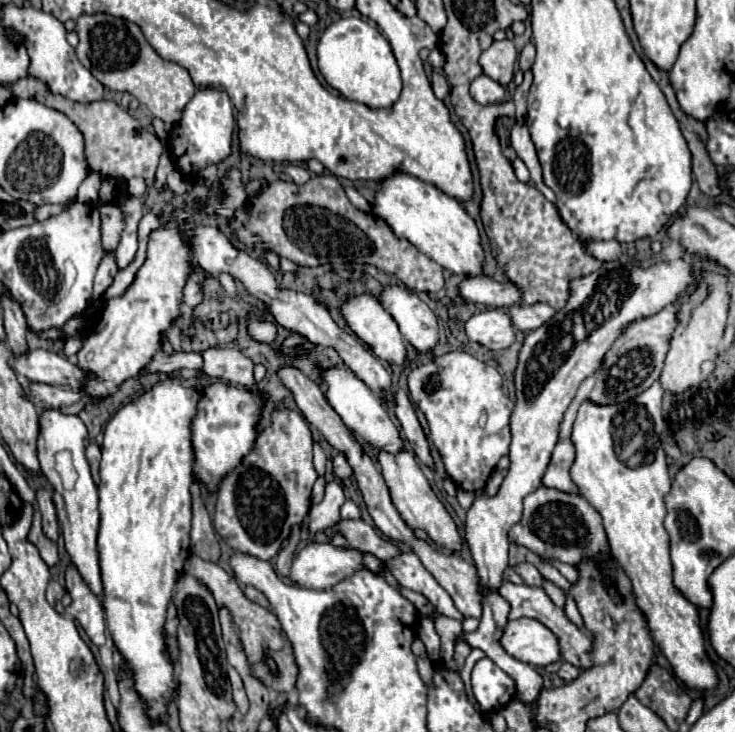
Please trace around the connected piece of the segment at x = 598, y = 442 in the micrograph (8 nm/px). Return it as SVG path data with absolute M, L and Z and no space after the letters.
M655 382L651 388L647 388L637 398L625 404L601 406L601 404L593 404L591 400L581 402L571 430L571 442L575 446L571 480L579 488L579 494L601 514L609 538L611 554L621 566L621 570L627 574L627 578L631 580L631 596L637 608L643 612L655 644L671 662L677 678L681 678L685 686L693 690L711 690L717 686L717 674L703 650L703 632L699 626L697 608L689 600L685 600L679 594L679 590L673 586L673 570L669 560L669 534L663 528L663 520L667 512L663 496L671 488L671 478L667 474L665 452L659 442L659 424L663 424L661 398L663 398L663 388L659 382Z

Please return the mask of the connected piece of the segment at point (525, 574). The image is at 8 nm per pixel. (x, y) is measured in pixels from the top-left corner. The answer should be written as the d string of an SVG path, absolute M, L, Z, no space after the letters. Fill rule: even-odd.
M517 564L515 566L515 572L523 578L523 582L525 584L529 584L529 586L541 586L543 584L543 576L539 574L539 570L533 566L533 564Z

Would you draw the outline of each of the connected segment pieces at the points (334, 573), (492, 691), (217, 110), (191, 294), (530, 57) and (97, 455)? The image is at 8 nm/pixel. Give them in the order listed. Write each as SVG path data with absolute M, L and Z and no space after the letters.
M311 542L307 544L303 550L297 552L297 556L293 558L293 566L291 566L291 576L293 576L293 582L303 586L303 588L313 588L313 590L325 590L325 588L333 588L335 584L339 584L341 580L353 576L353 572L361 570L361 568L367 568L371 572L381 572L383 570L383 562L379 558L375 558L373 554L367 554L367 552L361 552L361 550L355 550L355 548L339 548L339 546L333 546L329 542L325 544L317 544L317 542Z
M483 658L475 664L471 684L477 702L487 714L497 712L515 696L513 678L503 672L491 658Z
M205 88L197 90L195 96L189 100L189 104L183 110L181 122L175 124L175 128L169 134L169 142L173 148L173 158L179 170L185 174L193 174L205 164L219 164L225 160L231 152L231 140L233 140L233 104L229 96L217 88Z
M188 279L183 288L183 300L187 306L191 304L199 304L203 300L203 292L201 292L201 286L195 282L195 280Z
M529 42L523 50L521 50L521 54L519 54L519 68L525 72L525 70L529 70L531 66L533 66L533 60L535 60L535 46Z
M89 444L87 446L87 460L91 464L91 472L93 472L93 480L95 484L100 483L99 465L101 460L101 448L97 444Z

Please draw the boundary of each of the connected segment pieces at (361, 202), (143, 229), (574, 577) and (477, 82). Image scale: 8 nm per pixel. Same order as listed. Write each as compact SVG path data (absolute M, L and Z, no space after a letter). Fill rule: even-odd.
M349 186L349 188L345 188L345 192L347 192L347 196L349 196L349 200L351 200L351 204L357 208L357 210L361 210L361 212L367 212L367 214L371 214L371 204L353 188L353 186Z
M145 214L139 222L139 250L135 256L145 256L145 250L147 250L147 240L149 240L149 232L159 228L161 222L155 214Z
M551 560L551 564L553 564L553 566L555 566L555 568L557 568L557 570L559 570L559 572L569 580L569 582L573 582L573 584L575 584L575 582L579 580L579 572L577 572L573 566L563 564L563 562L553 562L553 560Z
M481 74L471 84L471 96L479 104L501 104L505 98L505 88L493 78Z

